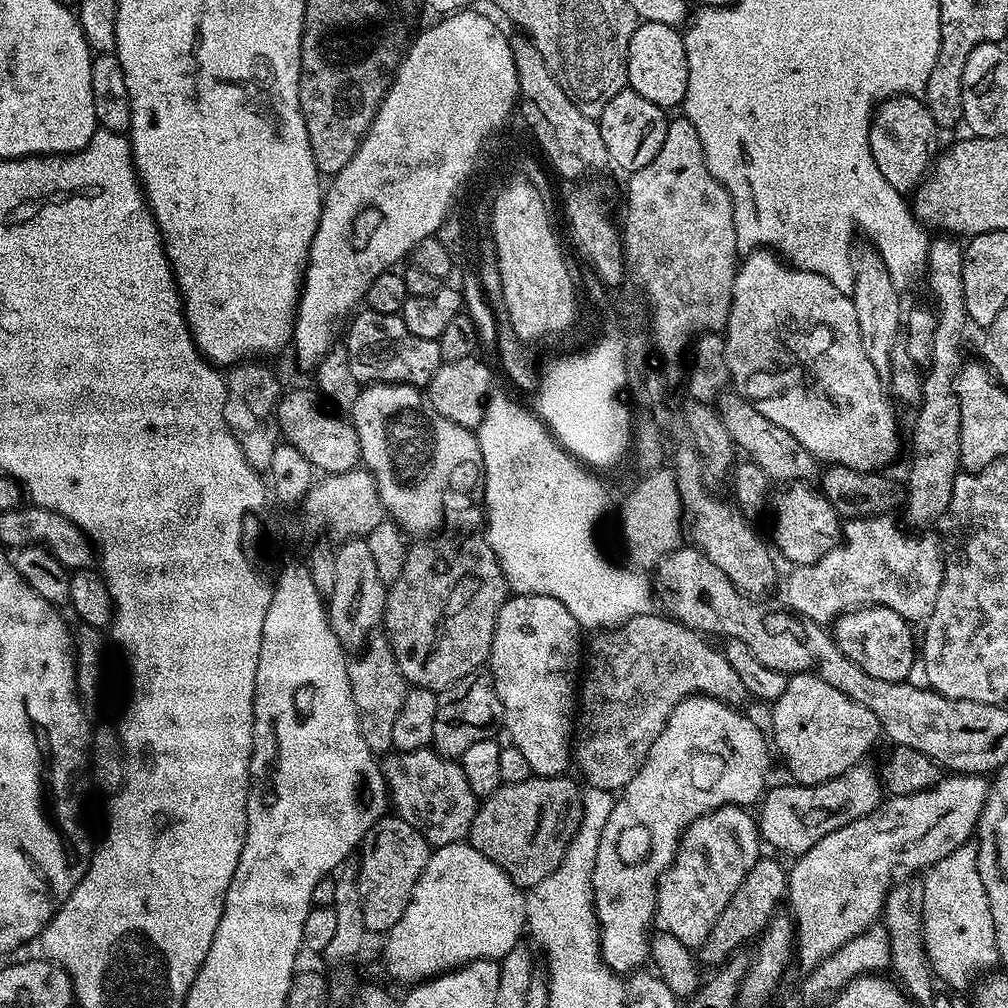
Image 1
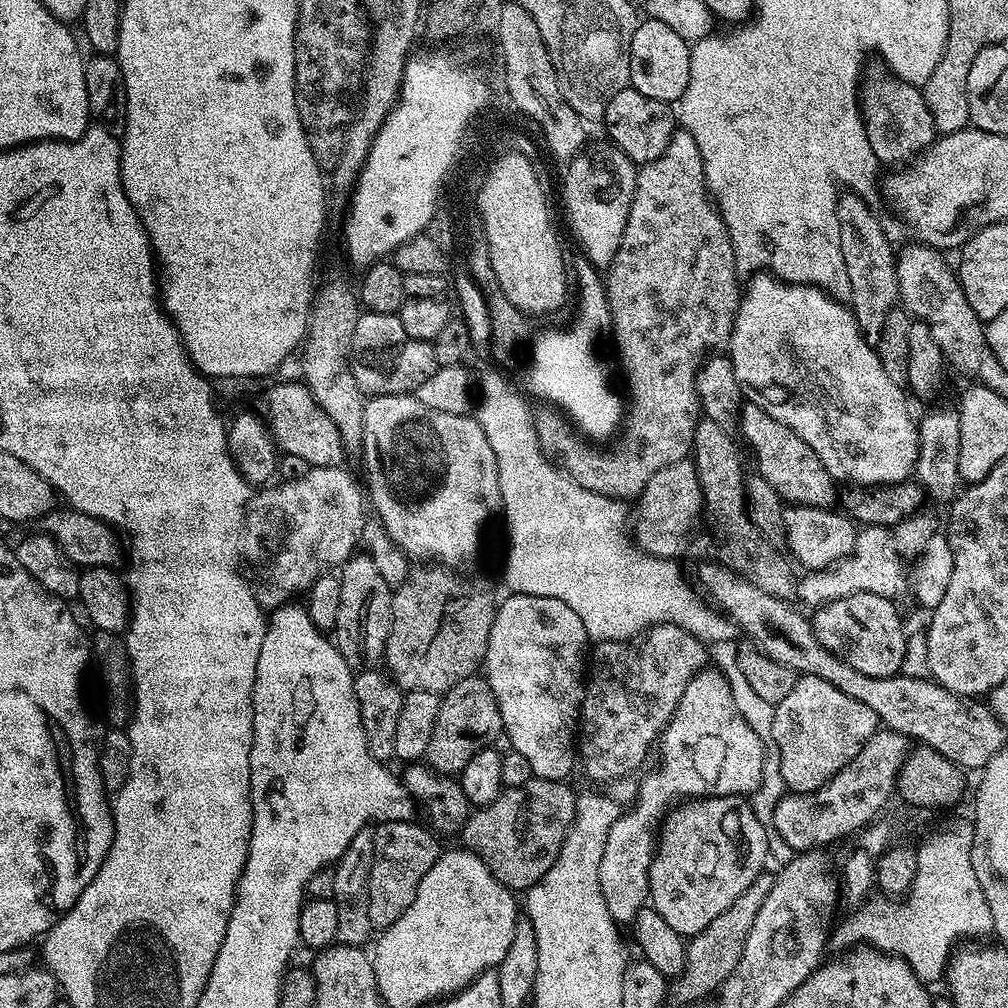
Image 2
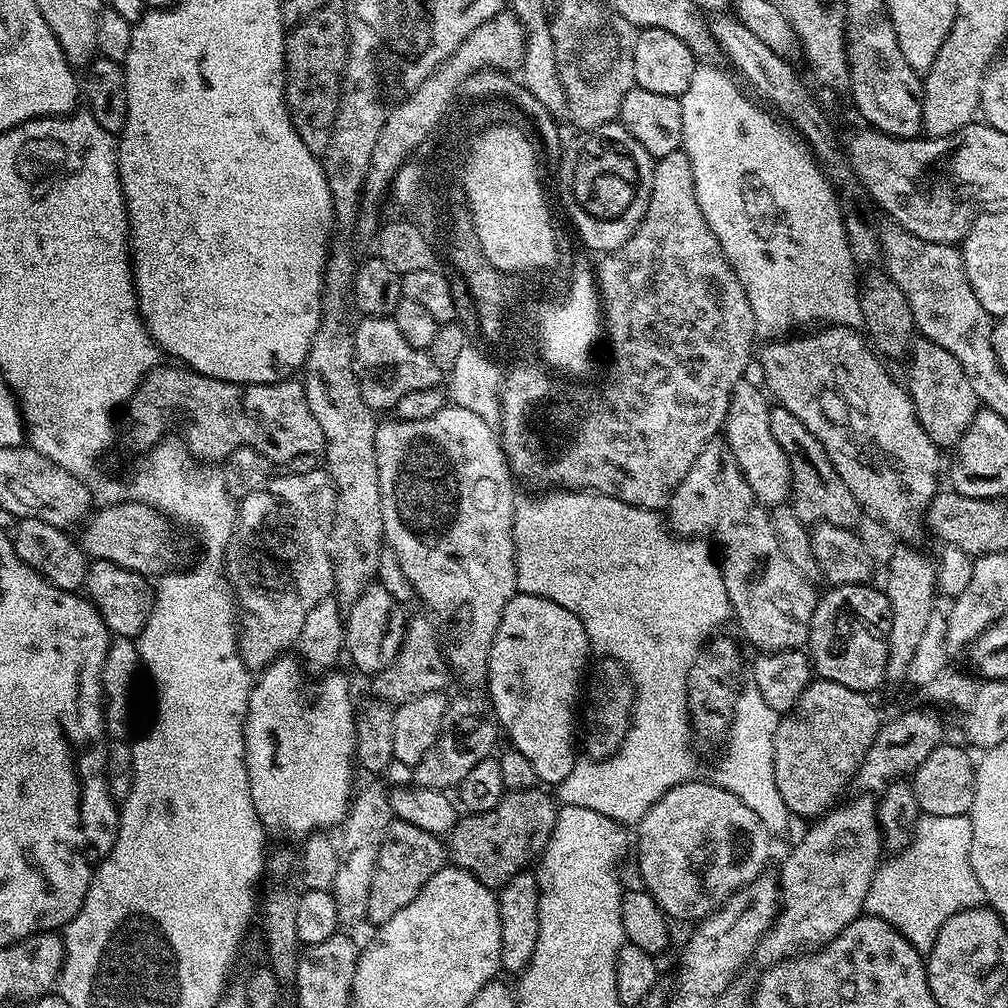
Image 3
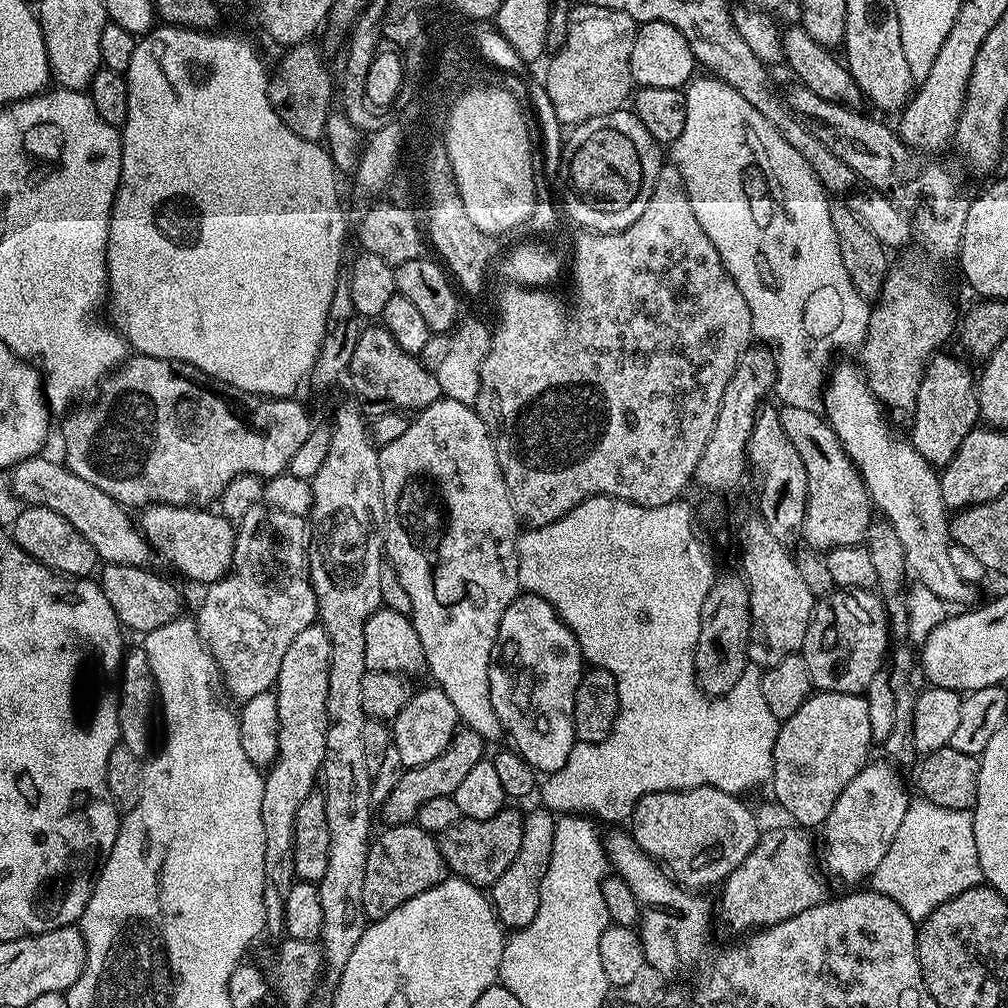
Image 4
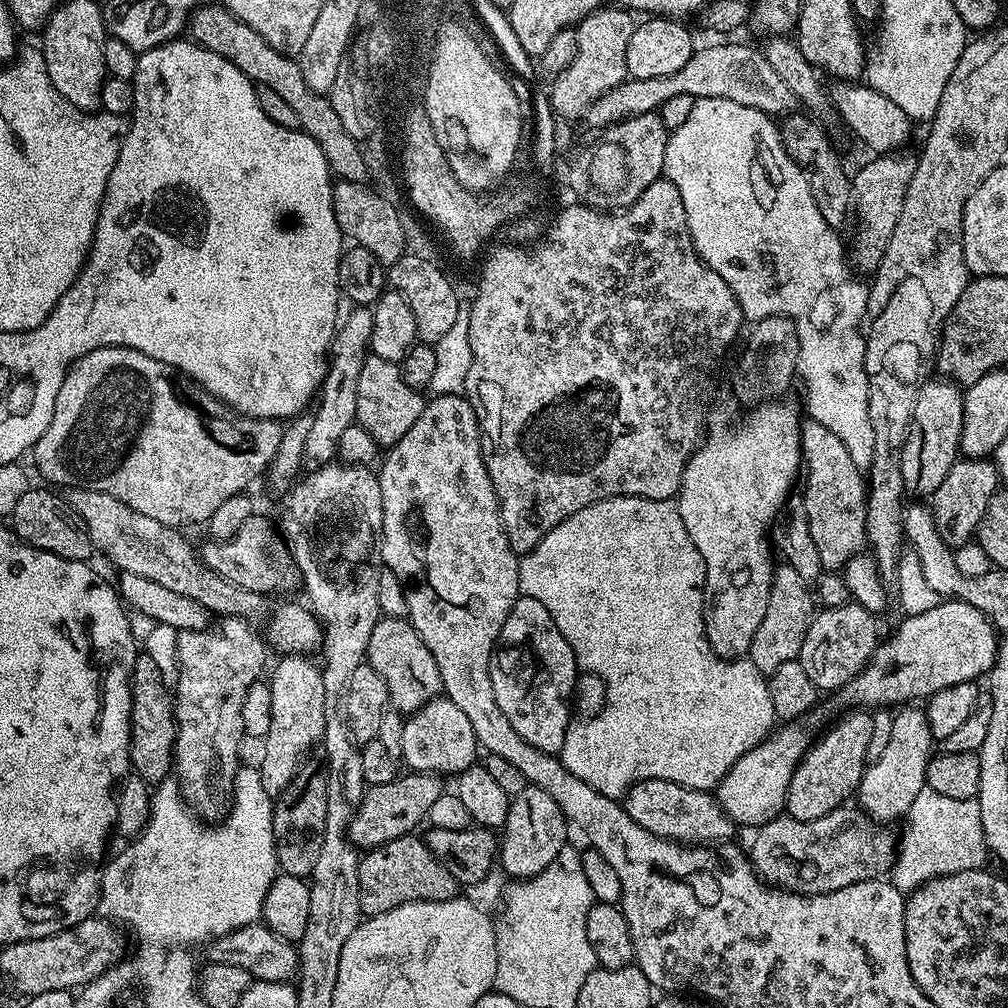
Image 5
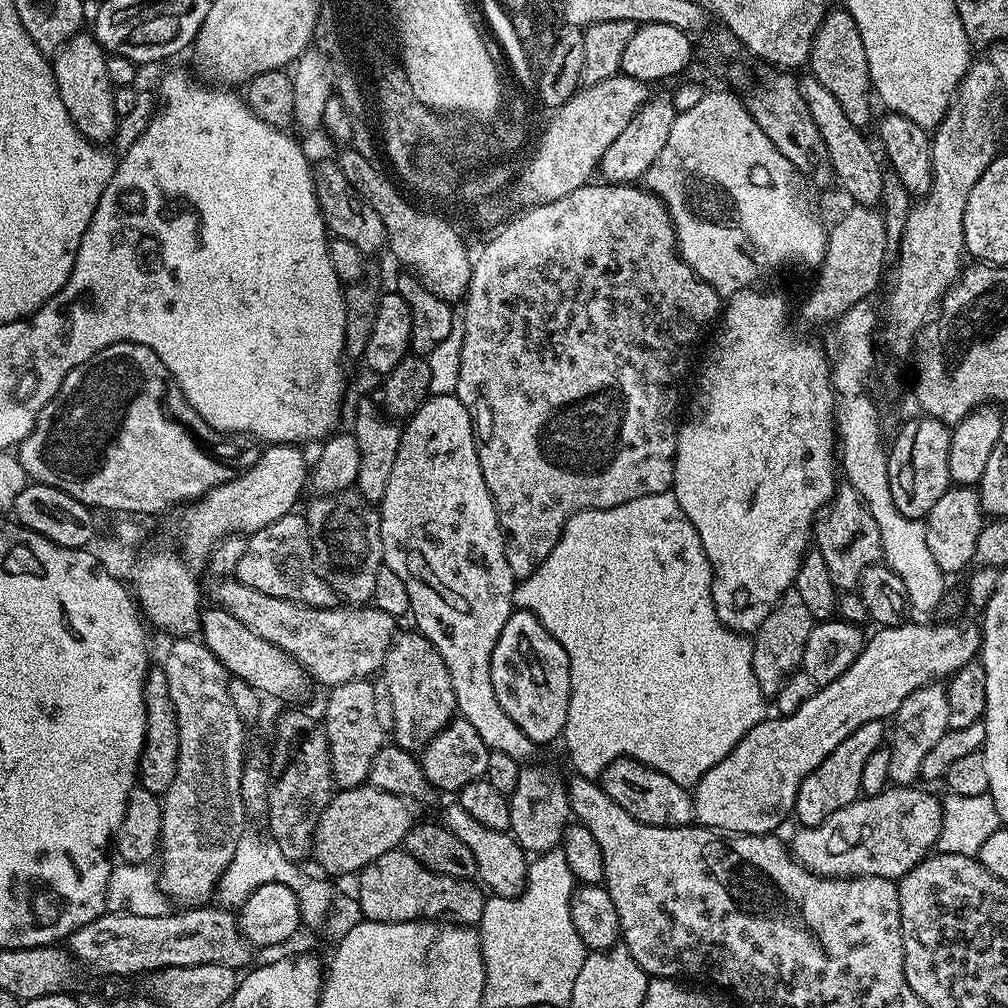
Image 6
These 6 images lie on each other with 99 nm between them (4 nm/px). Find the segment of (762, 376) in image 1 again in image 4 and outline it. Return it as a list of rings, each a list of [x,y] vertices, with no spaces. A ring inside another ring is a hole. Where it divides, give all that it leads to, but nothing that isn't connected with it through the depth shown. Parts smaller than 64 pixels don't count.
[[[838,364],[831,369],[822,392],[823,411],[832,425],[833,434],[844,445],[848,459],[864,479],[864,487],[868,489],[879,515],[887,520],[894,534],[898,534],[909,573],[913,577],[916,575],[915,579],[938,599],[945,602],[953,600],[960,604],[956,606],[971,605],[977,589],[958,578],[958,570],[954,570],[950,563],[950,512],[944,507],[937,469],[928,464],[907,439],[892,436],[893,425],[884,405],[870,390],[863,367]]]

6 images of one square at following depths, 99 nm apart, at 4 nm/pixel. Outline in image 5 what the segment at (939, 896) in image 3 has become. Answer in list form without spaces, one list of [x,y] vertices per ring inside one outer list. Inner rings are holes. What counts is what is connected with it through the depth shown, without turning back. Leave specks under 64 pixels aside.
[[[926,786],[918,790],[918,798],[914,798],[914,806],[910,806],[903,824],[904,837],[899,837],[896,860],[890,869],[892,885],[899,892],[911,894],[926,882],[940,876],[984,868],[990,860],[986,834],[982,830],[979,799],[946,798],[938,794],[938,790],[930,790]]]

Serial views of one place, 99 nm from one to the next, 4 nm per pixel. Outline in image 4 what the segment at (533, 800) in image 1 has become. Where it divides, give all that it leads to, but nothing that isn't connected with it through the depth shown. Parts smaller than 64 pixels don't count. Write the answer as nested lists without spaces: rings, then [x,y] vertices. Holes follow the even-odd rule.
[[[512,806],[504,807],[501,812],[494,814],[494,818],[461,818],[456,820],[447,825],[438,836],[445,869],[453,877],[468,880],[481,890],[487,889],[494,882],[498,882],[498,878],[502,878],[502,873],[508,869],[510,862],[514,862],[514,858],[518,858],[518,850],[522,850],[523,829],[524,816],[521,813],[516,813]]]

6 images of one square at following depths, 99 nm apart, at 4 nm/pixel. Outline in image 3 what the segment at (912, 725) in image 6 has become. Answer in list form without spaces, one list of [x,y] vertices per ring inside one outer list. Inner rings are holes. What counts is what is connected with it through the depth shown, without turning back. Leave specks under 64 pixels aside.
[[[868,794],[857,797],[857,800],[850,801],[845,808],[833,807],[819,817],[813,823],[816,825],[793,846],[792,853],[785,858],[784,866],[778,871],[780,911],[776,914],[772,929],[756,943],[754,960],[755,963],[760,963],[760,966],[776,964],[789,956],[829,944],[864,912],[866,890],[870,890],[870,882],[882,863],[882,837],[880,822],[876,817],[877,801]]]

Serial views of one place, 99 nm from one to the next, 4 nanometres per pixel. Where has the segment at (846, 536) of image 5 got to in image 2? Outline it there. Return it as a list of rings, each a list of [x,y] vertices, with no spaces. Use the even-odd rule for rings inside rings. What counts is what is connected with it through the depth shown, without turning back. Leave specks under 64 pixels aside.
[[[748,402],[741,407],[738,432],[744,435],[745,442],[756,455],[759,475],[764,476],[770,486],[774,486],[781,500],[792,506],[806,508],[832,508],[837,503],[837,481],[833,480],[826,466],[822,466],[818,454],[814,454],[814,450],[810,450],[810,446],[806,446],[806,442],[802,442],[794,430],[782,426],[782,422],[770,418],[766,410]]]

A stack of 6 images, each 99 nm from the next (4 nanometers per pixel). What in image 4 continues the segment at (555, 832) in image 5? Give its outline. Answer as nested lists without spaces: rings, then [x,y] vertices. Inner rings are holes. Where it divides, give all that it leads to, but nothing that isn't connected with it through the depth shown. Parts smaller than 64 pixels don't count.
[[[536,806],[532,813],[524,816],[522,830],[522,850],[518,850],[518,858],[510,862],[502,878],[490,886],[490,899],[496,910],[496,918],[508,930],[519,930],[534,920],[540,905],[542,878],[546,878],[546,870],[550,866],[550,854],[554,850],[554,830],[557,817],[543,806]]]

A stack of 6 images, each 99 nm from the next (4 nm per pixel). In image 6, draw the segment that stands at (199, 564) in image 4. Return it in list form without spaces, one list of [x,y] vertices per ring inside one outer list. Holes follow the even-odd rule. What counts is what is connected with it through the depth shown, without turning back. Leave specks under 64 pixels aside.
[[[296,515],[278,518],[278,522],[270,522],[270,526],[262,526],[262,530],[247,537],[246,552],[234,571],[235,579],[274,598],[286,598],[295,604],[309,604],[312,608],[331,608],[337,603],[338,597],[318,571],[312,555],[312,536],[308,532],[307,519],[303,515]]]

